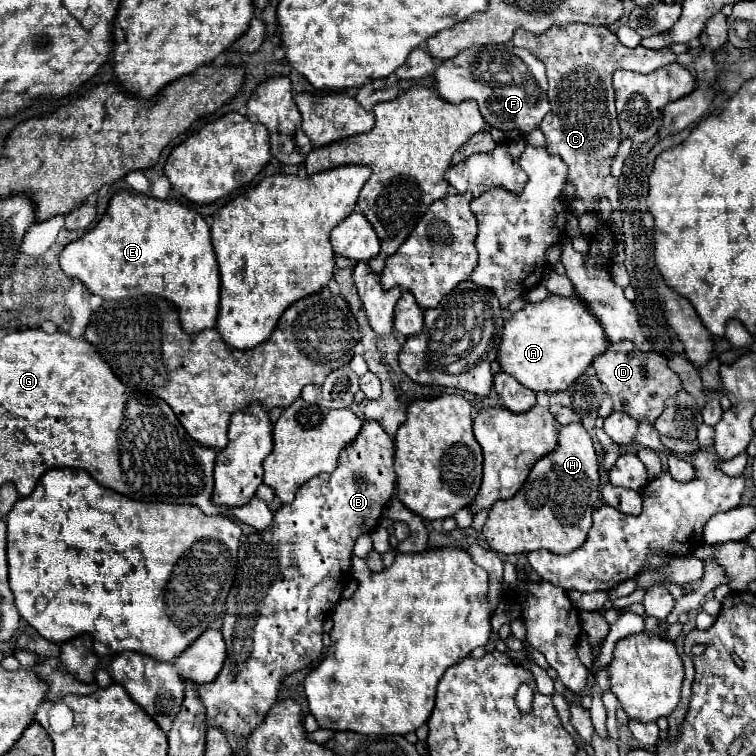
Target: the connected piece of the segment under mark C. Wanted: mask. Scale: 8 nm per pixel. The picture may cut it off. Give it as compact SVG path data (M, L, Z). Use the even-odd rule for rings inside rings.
M584 23L552 27L542 35L532 35L518 29L512 43L528 49L546 65L552 109L542 119L540 129L546 137L546 149L556 151L568 165L568 181L576 189L574 197L580 199L588 211L592 211L602 197L610 201L613 210L618 209L619 182L610 175L610 165L620 147L622 133L616 119L612 75L619 69L650 73L674 63L676 55L668 47L658 51L646 47L624 47L608 27Z

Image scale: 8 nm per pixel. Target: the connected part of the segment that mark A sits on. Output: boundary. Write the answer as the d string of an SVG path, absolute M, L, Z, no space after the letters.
M548 295L544 301L528 303L522 311L506 319L498 361L502 365L502 371L514 375L524 387L532 391L564 391L574 379L578 379L586 371L586 367L594 361L594 357L602 353L608 345L610 341L606 339L604 327L600 325L596 315L588 309L588 305L578 299L578 295L570 297Z

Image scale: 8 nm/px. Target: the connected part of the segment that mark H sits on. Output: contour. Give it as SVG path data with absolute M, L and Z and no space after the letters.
M566 425L560 429L558 449L544 455L532 467L522 489L514 497L506 501L496 501L490 507L490 515L488 521L484 523L482 533L490 549L500 555L522 555L538 549L546 549L556 555L568 555L586 541L586 535L592 527L592 509L598 497L600 497L600 463L592 447L592 439L582 425Z

